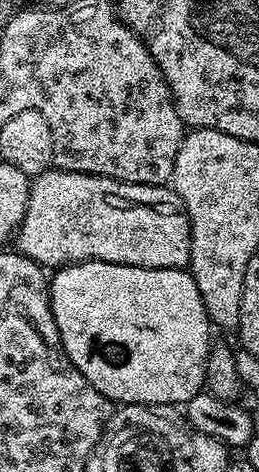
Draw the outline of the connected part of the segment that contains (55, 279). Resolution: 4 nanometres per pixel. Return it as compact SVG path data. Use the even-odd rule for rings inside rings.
M72 262L50 275L49 289L53 320L64 352L77 372L112 404L178 407L204 389L209 323L205 304L199 300L193 276L186 269L154 270L112 262Z

